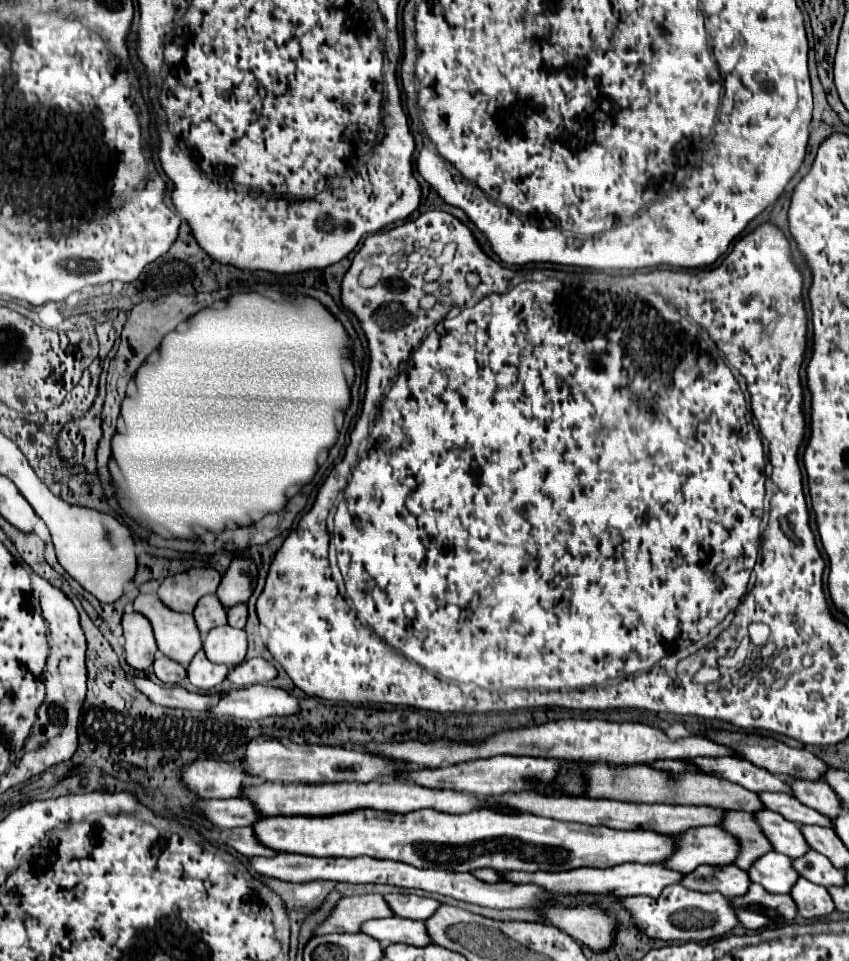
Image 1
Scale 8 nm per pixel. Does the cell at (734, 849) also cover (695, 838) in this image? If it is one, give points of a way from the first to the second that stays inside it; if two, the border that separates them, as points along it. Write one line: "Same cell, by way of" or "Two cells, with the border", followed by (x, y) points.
Same cell, by way of (714, 843)

